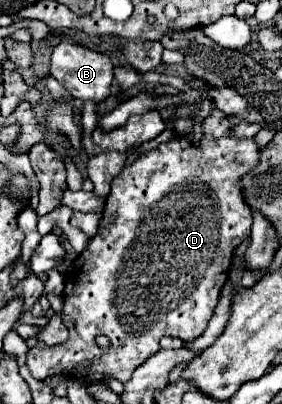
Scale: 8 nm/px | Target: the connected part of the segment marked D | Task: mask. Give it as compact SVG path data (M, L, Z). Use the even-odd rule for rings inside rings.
M227 133L223 137L203 135L197 145L189 139L185 139L185 137L177 137L173 141L161 143L157 149L141 151L137 155L137 159L131 165L127 165L123 169L123 173L119 173L111 181L111 193L105 199L99 231L89 241L87 249L81 255L77 255L75 263L69 267L69 271L65 275L61 319L63 319L65 327L69 329L69 339L61 345L55 345L55 347L47 347L45 343L37 343L33 349L29 349L27 365L31 369L31 375L39 381L45 381L45 379L55 377L55 375L65 375L65 377L69 375L69 377L77 377L81 381L81 385L89 385L89 383L105 381L105 379L117 379L117 381L123 383L123 381L129 381L129 377L133 375L133 369L137 369L137 365L143 365L149 357L153 357L153 353L157 353L161 349L159 347L161 337L171 335L171 337L179 337L183 341L193 341L193 339L201 337L203 331L207 329L207 323L209 323L215 307L217 307L221 289L223 289L225 281L229 279L229 269L231 269L231 263L233 263L233 251L237 249L237 245L243 239L251 237L251 209L245 205L245 199L241 197L241 177L245 177L245 173L253 165L257 165L259 151L261 151L261 147L255 143L255 139L243 139L243 137L237 137L233 133ZM97 335L105 335L109 339L111 345L109 345L107 351L103 351L95 343Z

